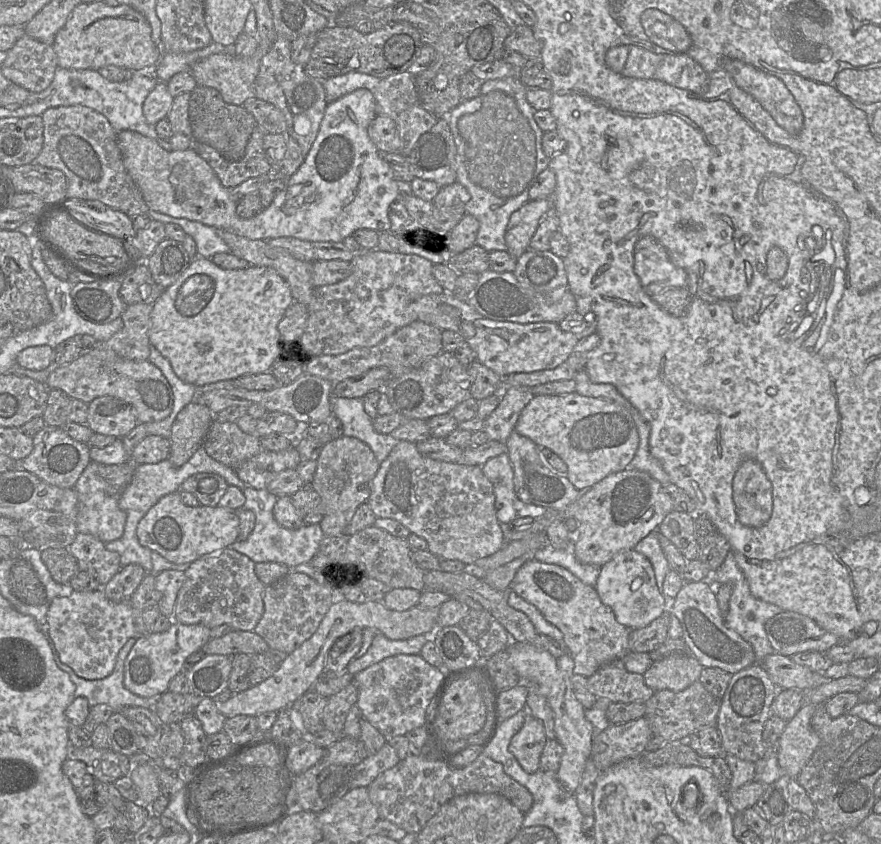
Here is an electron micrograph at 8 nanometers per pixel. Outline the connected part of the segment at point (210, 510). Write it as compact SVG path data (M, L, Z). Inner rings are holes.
M176 491L162 497L140 520L137 527L139 543L159 553L166 560L181 565L189 565L204 555L230 547L237 541L239 534L239 518L236 511L221 507L199 505L190 507L182 502L180 492Z

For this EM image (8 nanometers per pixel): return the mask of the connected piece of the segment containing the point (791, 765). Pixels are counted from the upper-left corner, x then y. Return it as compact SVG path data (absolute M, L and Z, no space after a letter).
M804 704L787 722L778 740L778 764L789 778L797 777L819 745L819 736L811 727L816 708L814 704Z

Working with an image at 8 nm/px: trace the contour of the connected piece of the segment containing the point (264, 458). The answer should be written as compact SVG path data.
M295 446L273 452L262 450L259 454L242 463L235 472L247 485L254 489L266 489L275 476L285 469L296 469L300 455Z

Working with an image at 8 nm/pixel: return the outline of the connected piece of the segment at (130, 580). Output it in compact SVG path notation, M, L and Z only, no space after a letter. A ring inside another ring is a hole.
M138 564L121 567L104 587L106 598L114 603L129 601L145 575L145 570Z

